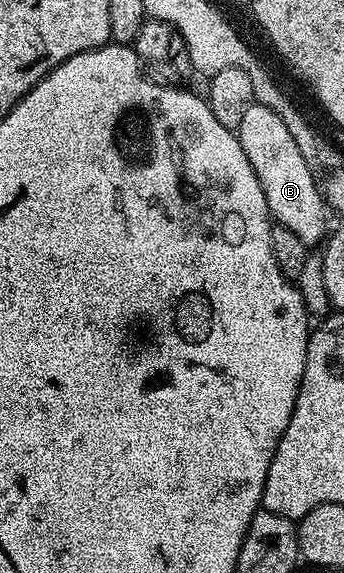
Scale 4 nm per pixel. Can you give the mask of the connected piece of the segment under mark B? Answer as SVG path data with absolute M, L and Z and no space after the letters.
M254 104L242 116L236 132L240 147L244 147L244 155L248 155L248 163L252 163L252 171L256 171L256 179L260 179L271 218L293 231L307 247L314 247L318 240L319 244L328 233L328 206L320 181L314 178L317 177L315 170L304 163L291 132L284 127L284 119L271 108Z

